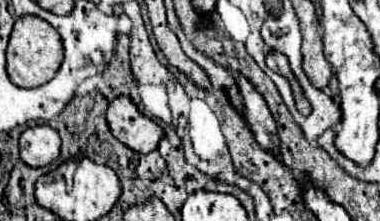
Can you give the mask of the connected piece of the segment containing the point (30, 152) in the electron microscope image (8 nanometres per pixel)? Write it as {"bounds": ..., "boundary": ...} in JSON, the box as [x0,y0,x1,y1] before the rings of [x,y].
{"bounds":[20,125,60,167],"boundary":[[[36,125],[20,135],[20,159],[30,167],[46,167],[60,155],[60,135],[48,125]]]}

